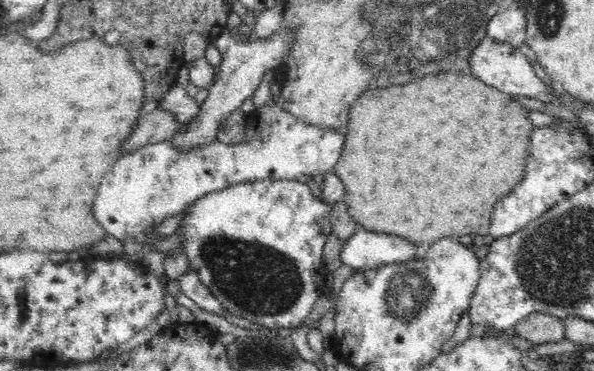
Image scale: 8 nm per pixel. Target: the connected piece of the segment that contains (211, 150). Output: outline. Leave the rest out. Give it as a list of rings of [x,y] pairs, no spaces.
[[[268,103],[260,108],[256,107],[256,110],[251,112],[246,120],[244,138],[237,144],[225,144],[216,139],[209,142],[208,146],[182,151],[172,143],[173,137],[170,137],[168,140],[149,144],[134,152],[120,155],[116,164],[112,166],[112,170],[106,172],[106,178],[102,180],[98,194],[94,198],[92,212],[94,212],[96,222],[105,232],[118,240],[139,239],[146,228],[160,224],[166,218],[172,218],[209,192],[224,190],[236,184],[266,180],[266,178],[296,180],[302,174],[306,176],[324,174],[332,171],[341,157],[346,126],[322,128],[306,125],[297,121],[292,114],[274,103]]]

